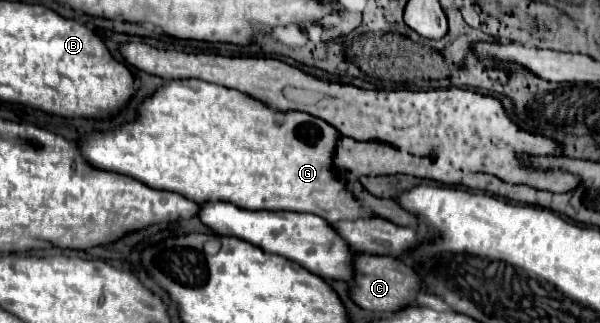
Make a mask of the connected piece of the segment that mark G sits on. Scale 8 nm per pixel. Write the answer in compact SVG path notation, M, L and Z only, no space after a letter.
M170 80L166 82L156 94L152 94L152 98L148 98L142 106L140 106L140 118L132 124L124 124L120 128L114 128L112 132L92 132L88 138L84 138L80 142L80 150L84 154L84 158L88 158L88 162L96 168L102 170L112 170L112 172L122 172L126 176L132 176L140 182L144 182L150 188L158 188L158 190L170 190L170 192L178 192L198 204L206 204L206 202L230 202L238 208L244 210L288 210L288 212L310 212L316 214L320 218L326 218L330 224L340 222L340 220L358 220L358 218L378 218L376 214L372 214L368 210L368 206L364 206L362 202L358 202L358 198L352 194L352 190L348 188L346 182L342 182L344 178L338 176L338 166L334 162L336 150L338 150L338 140L340 140L340 132L330 126L328 122L322 122L316 116L310 116L306 112L298 112L298 110L276 110L264 102L258 102L256 98L238 92L238 90L230 90L218 84L210 84L204 80Z

